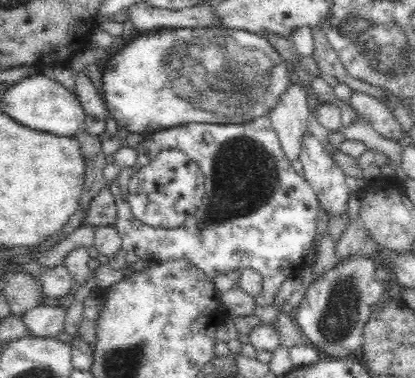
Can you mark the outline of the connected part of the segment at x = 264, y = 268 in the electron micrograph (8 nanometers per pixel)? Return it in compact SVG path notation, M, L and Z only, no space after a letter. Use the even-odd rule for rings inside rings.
M269 115L259 116L248 124L188 123L149 133L143 145L136 145L137 161L130 168L123 168L109 184L116 205L117 231L120 233L123 252L134 252L138 260L160 261L187 258L204 275L214 278L219 274L252 268L264 278L264 290L256 295L255 303L271 306L274 294L282 282L297 274L310 252L316 234L319 200L311 184L296 173L291 162L284 157L282 145L271 125ZM164 149L178 149L198 165L204 177L204 198L194 214L177 228L151 227L139 221L127 201L130 176Z

